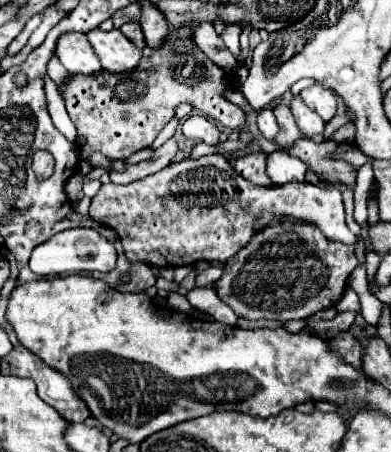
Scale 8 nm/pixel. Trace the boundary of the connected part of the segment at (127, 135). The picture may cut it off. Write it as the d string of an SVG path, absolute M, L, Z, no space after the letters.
M184 23L178 29L170 27L168 33L168 53L166 49L148 51L144 63L154 63L160 71L148 71L146 65L130 73L108 73L96 75L94 79L86 75L74 75L62 85L64 101L78 135L86 137L84 159L90 153L100 151L112 159L126 159L140 149L152 145L162 127L174 117L174 109L190 101L198 111L220 123L222 127L244 127L244 111L222 97L222 91L234 87L234 77L228 77L218 65L198 51L192 41L194 27Z

